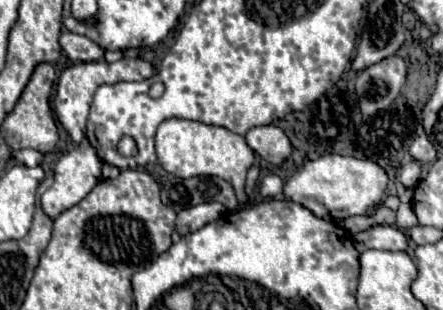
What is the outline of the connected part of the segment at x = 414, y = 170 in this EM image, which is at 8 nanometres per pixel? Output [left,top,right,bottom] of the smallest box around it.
[401,160,421,186]

